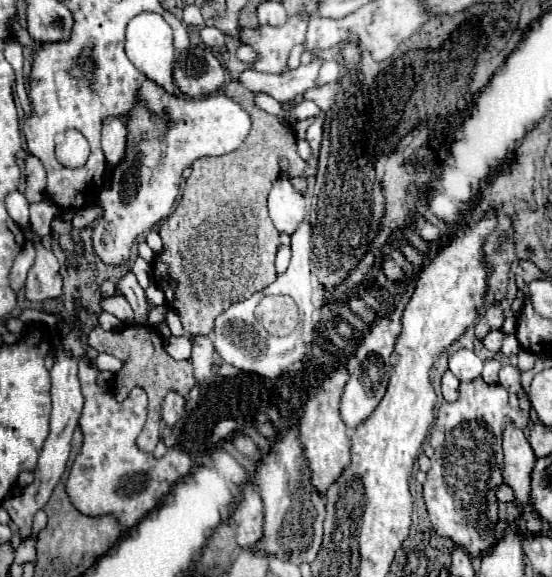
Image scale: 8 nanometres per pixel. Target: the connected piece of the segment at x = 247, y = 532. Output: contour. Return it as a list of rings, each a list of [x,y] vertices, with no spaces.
[[[251,483],[243,487],[243,501],[237,505],[233,521],[237,523],[239,547],[255,553],[255,545],[263,539],[263,501]]]

